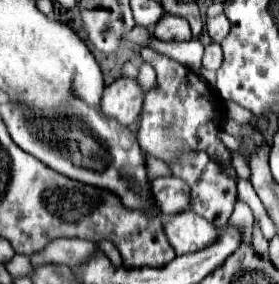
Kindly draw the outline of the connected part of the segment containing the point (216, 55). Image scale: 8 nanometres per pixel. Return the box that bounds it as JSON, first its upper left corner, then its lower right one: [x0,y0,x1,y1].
[202,43,222,71]

